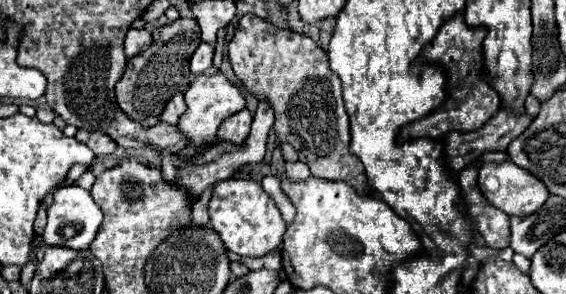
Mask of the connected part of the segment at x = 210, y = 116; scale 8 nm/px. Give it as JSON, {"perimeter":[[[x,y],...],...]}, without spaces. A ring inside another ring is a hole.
{"perimeter":[[[220,71],[214,75],[198,75],[190,87],[184,93],[184,101],[186,101],[186,111],[180,117],[180,123],[176,125],[180,129],[180,133],[190,141],[190,147],[184,147],[184,151],[178,151],[176,157],[180,159],[194,159],[198,157],[198,149],[206,147],[214,141],[216,131],[220,127],[220,123],[234,115],[236,111],[244,109],[244,97],[240,93],[240,89],[236,85],[232,85]]]}

